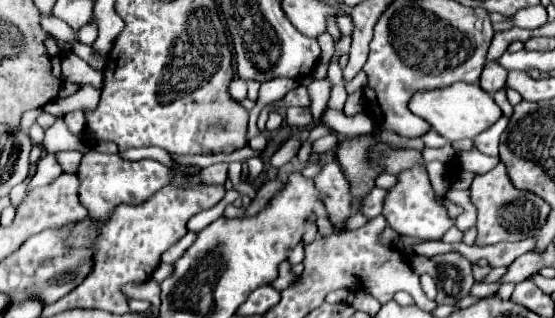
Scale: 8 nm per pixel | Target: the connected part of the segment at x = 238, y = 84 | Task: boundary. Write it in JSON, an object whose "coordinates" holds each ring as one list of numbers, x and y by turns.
{"coordinates":[[234,78,230,84,230,94,234,100,244,100,246,98,246,80]]}

